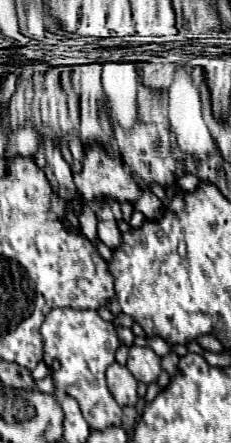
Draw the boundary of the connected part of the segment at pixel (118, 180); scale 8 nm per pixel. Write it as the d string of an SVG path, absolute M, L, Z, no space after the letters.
M101 144L87 148L83 158L83 170L73 175L81 198L91 202L93 198L113 198L117 202L135 202L141 196L141 188L129 174L121 160L111 158Z

